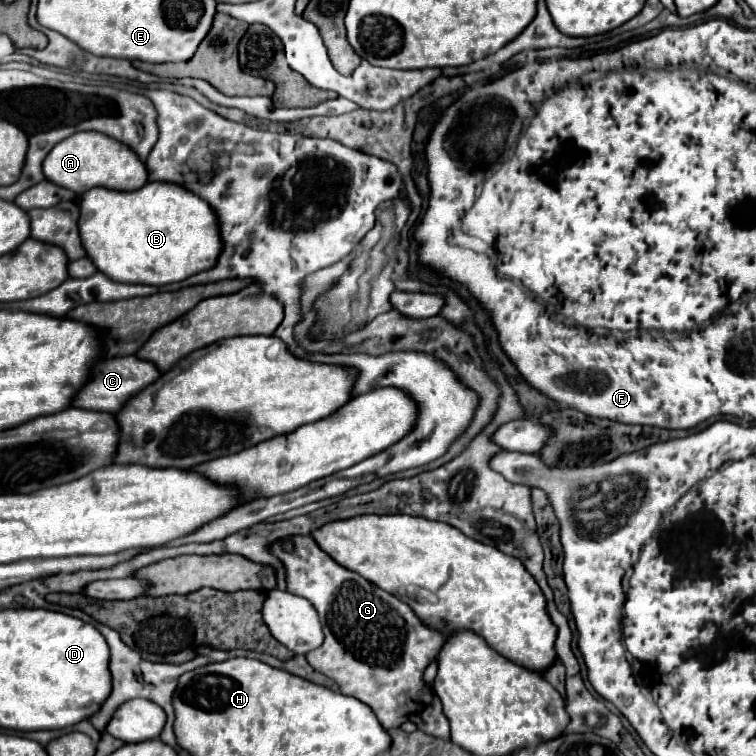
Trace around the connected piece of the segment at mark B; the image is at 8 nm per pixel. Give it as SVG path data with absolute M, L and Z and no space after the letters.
M146 183L136 191L110 191L104 187L90 189L76 197L80 205L78 231L86 245L86 255L94 261L100 273L114 277L114 281L144 283L144 285L168 285L184 281L186 277L214 267L222 239L218 231L218 219L210 205L190 193L188 189L174 183Z

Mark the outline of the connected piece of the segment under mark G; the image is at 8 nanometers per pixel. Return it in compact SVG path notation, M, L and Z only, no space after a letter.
M298 535L298 537L294 537L294 545L296 545L294 551L286 553L286 551L282 551L280 543L276 541L270 545L270 553L274 553L286 567L288 591L308 599L314 605L314 609L318 611L318 619L320 619L322 631L324 631L324 643L322 643L322 647L306 653L306 661L316 671L334 679L338 683L342 695L348 695L348 697L354 697L354 699L366 703L374 711L374 715L378 717L378 721L384 729L400 727L400 717L408 715L414 719L418 729L422 729L434 737L450 739L450 727L448 727L448 719L442 715L442 705L433 692L432 686L424 685L424 681L422 681L424 669L438 657L438 651L444 643L442 633L424 625L416 617L416 613L398 597L390 595L388 591L382 591L380 587L372 585L358 573L338 565L332 557L328 557L322 549L318 549L318 545L312 537Z

